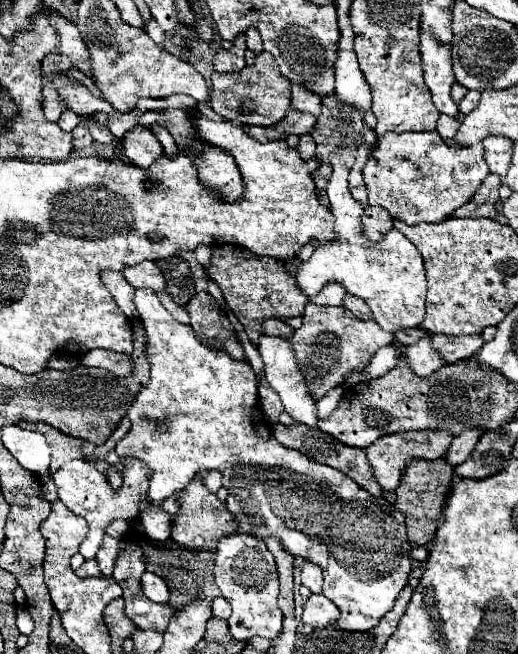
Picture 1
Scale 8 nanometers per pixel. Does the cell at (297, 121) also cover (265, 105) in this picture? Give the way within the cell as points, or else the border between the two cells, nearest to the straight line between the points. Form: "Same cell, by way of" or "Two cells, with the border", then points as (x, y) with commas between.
Two cells, with the border (245, 125), (251, 125), (256, 127), (274, 126), (275, 124), (281, 122), (283, 118), (286, 118), (287, 112), (290, 109)

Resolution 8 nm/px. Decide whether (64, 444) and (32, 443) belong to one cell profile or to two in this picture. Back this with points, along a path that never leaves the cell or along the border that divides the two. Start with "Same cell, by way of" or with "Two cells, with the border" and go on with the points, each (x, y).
Two cells, with the border (19, 425), (23, 430), (41, 433), (46, 438), (47, 444), (49, 444), (50, 446), (51, 463), (49, 468), (52, 473)

